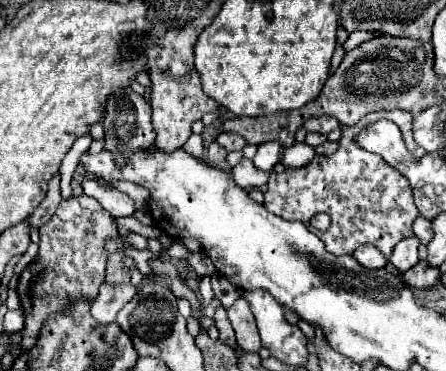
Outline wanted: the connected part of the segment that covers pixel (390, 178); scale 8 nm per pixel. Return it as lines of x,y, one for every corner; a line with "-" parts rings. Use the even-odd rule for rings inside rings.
401,109
393,111
375,111
365,115
355,127
341,127
343,135
339,141
339,149
333,155
315,155
313,163
299,167
299,169
285,169
283,173
271,173
269,175
269,189
265,193
265,207
267,211
287,219
287,221
301,221
305,227
311,229
309,219
315,213
327,213
331,217
331,225
327,231
315,229
315,235
325,243
325,249
333,253
335,257
339,255
353,255
355,247
359,245
375,245
387,259
393,251
393,247
413,235
413,221
419,215
415,201
413,201
413,191
407,179
395,171
395,167
387,167
379,155
363,151
355,147
355,135
363,131
363,127
369,127
371,123
379,119
389,119
393,121
407,143
407,149
415,159
421,159
427,151
419,147
413,141
411,133
411,119
413,115

